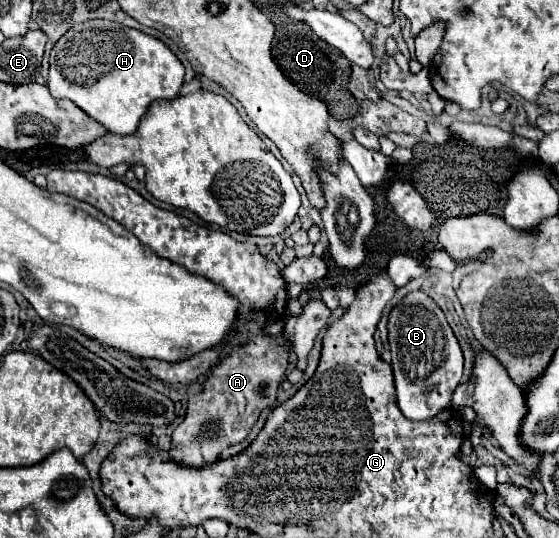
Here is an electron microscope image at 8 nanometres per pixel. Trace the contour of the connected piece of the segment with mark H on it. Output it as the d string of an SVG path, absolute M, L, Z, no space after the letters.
M115 22L71 26L53 46L49 64L51 96L75 102L113 134L133 134L151 102L179 96L185 76L183 64L161 40Z

